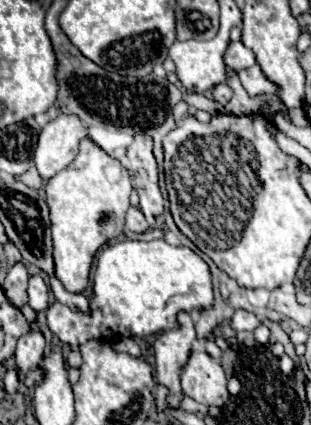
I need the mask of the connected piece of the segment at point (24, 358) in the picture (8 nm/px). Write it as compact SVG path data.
M32 330L28 334L24 334L20 340L18 340L18 346L16 346L16 366L18 370L34 370L44 354L44 334L40 330Z

